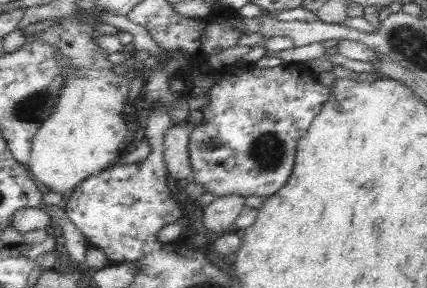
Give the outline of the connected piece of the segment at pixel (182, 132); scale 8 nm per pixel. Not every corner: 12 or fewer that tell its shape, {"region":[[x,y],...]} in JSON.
{"region":[[172,123],[164,133],[164,165],[176,180],[193,173],[190,130]]}

